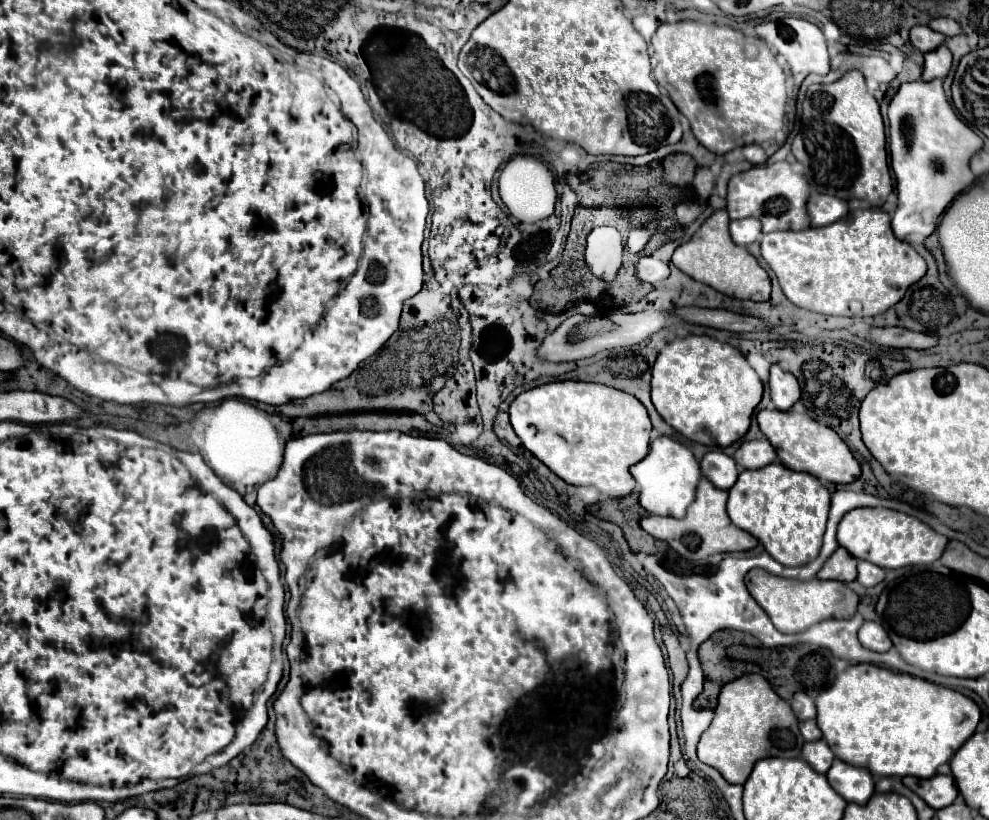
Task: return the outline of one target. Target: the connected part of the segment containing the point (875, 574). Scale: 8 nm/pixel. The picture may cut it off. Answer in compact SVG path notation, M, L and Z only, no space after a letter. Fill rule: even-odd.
M859 560L859 576L857 576L857 582L863 584L863 586L877 586L883 578L885 578L885 570L867 562L867 560Z

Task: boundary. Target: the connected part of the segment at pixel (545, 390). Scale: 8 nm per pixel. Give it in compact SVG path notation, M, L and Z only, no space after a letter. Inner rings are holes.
M563 380L521 392L509 414L523 446L567 484L591 484L613 498L635 488L629 468L645 458L651 442L651 420L635 396L605 384Z

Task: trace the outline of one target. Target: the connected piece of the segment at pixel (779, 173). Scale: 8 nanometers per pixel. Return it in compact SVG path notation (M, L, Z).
M775 162L775 164L761 164L761 166L753 166L737 176L733 176L729 180L729 190L727 190L727 212L733 220L739 220L739 218L757 218L761 220L763 224L763 234L769 234L769 232L777 232L777 230L803 230L809 226L809 216L807 216L807 210L805 210L805 204L809 200L809 194L811 194L811 188L809 188L809 182L805 180L803 174L795 172L791 168L789 162Z

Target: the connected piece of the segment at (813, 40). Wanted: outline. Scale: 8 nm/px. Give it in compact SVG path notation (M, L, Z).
M783 18L783 20L775 20L775 22L763 22L759 26L755 26L755 32L759 38L763 38L767 44L771 44L781 56L785 56L789 70L795 78L795 86L799 86L803 82L803 78L807 74L821 74L825 76L829 72L829 56L827 56L827 44L825 44L825 36L823 32L801 18Z

